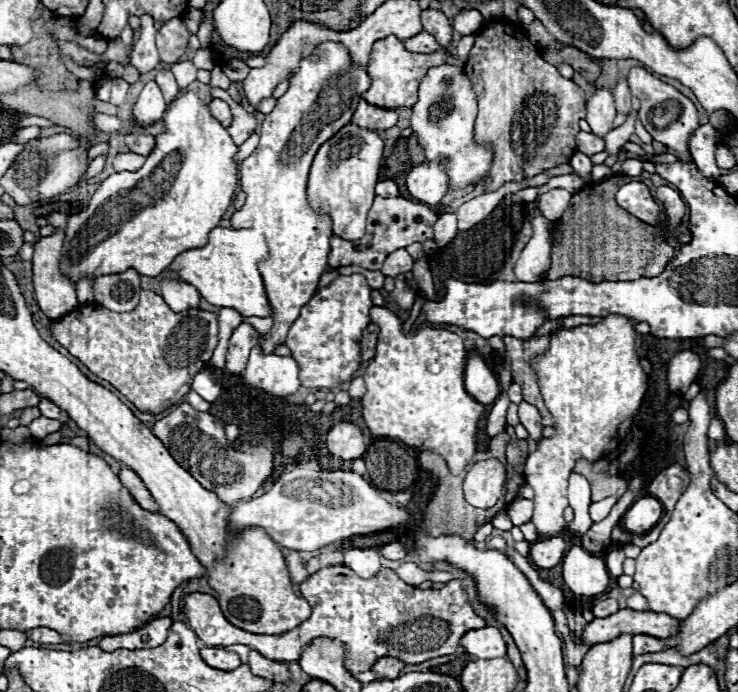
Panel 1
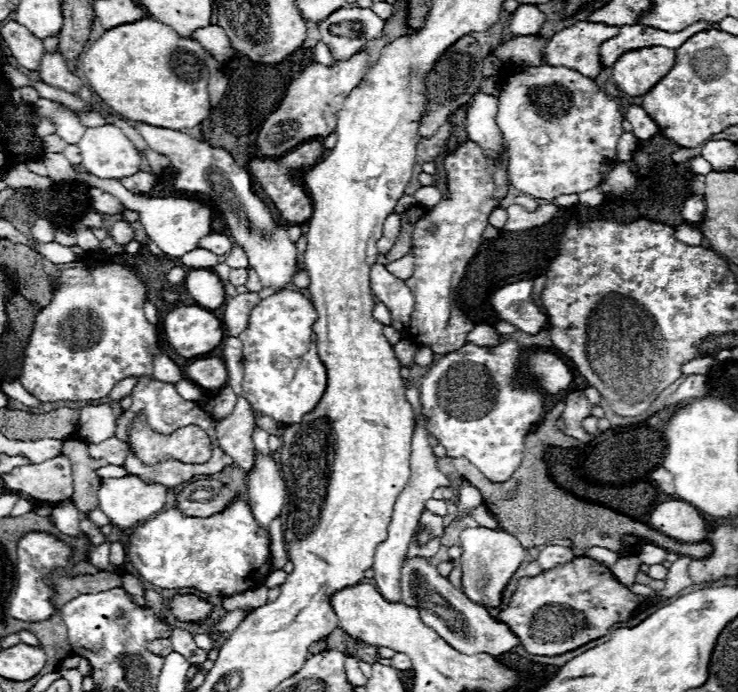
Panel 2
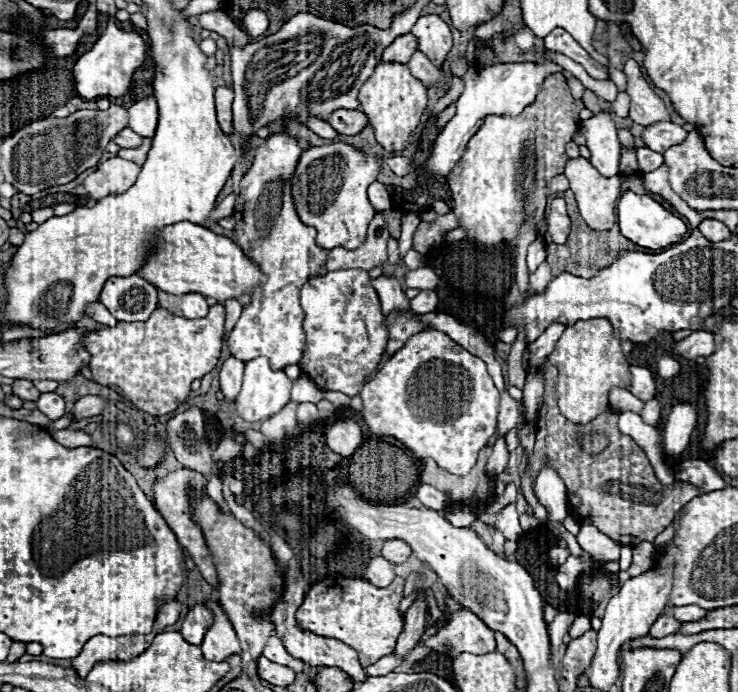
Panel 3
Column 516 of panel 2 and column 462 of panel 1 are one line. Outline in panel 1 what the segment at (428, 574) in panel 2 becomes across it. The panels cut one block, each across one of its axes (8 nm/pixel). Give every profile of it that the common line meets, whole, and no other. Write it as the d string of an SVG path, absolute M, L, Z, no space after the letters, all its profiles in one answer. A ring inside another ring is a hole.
M486 626L480 630L470 630L462 636L460 646L476 658L492 660L492 658L504 658L506 656L506 642L498 628Z

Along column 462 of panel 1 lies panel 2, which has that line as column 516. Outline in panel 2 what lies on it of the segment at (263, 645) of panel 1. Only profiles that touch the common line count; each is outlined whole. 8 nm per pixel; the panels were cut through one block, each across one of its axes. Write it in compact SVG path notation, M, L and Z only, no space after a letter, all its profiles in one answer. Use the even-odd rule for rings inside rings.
M582 556L538 576L520 578L510 604L498 614L498 620L508 624L528 654L558 656L606 636L616 622L626 622L642 600L642 596L622 586L608 566Z

